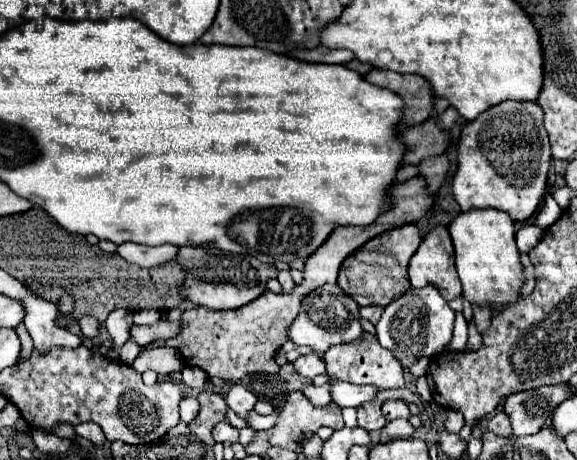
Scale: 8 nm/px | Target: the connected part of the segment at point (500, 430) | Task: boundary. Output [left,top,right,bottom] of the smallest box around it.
[484,412,510,436]

